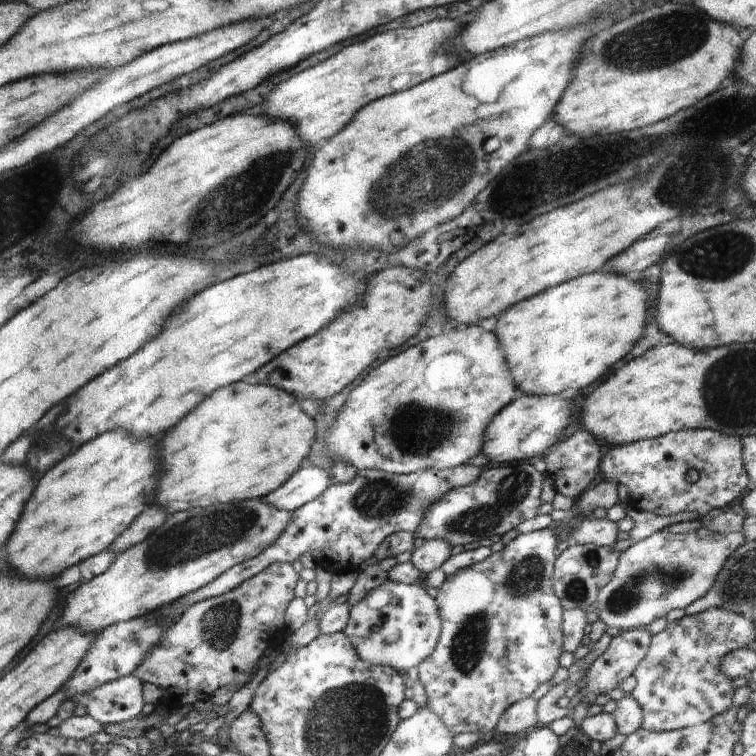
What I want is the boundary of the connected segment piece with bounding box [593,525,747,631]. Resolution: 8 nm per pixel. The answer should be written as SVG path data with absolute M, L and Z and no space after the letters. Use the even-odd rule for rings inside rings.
M703 525L699 530L686 534L658 531L640 542L633 543L625 552L620 553L614 575L606 586L598 590L593 609L599 612L599 620L606 627L620 628L621 631L647 628L656 618L665 618L670 610L685 610L692 602L702 598L710 590L734 550L745 544L746 540L743 530L731 534L718 534L718 532L710 532Z

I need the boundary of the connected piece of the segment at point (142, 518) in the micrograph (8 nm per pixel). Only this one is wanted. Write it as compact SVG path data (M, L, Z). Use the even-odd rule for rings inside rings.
M149 504L138 517L134 518L129 528L114 540L113 548L118 553L124 553L131 547L141 544L165 522L167 514L168 512L161 507Z

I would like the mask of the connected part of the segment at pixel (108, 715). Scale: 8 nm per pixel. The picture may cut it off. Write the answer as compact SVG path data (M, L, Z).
M133 675L108 682L89 693L87 715L102 726L124 723L141 715L143 691L144 683Z

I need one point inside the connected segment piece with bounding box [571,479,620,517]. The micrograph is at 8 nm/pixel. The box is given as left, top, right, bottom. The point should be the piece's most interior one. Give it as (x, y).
(604, 495)

